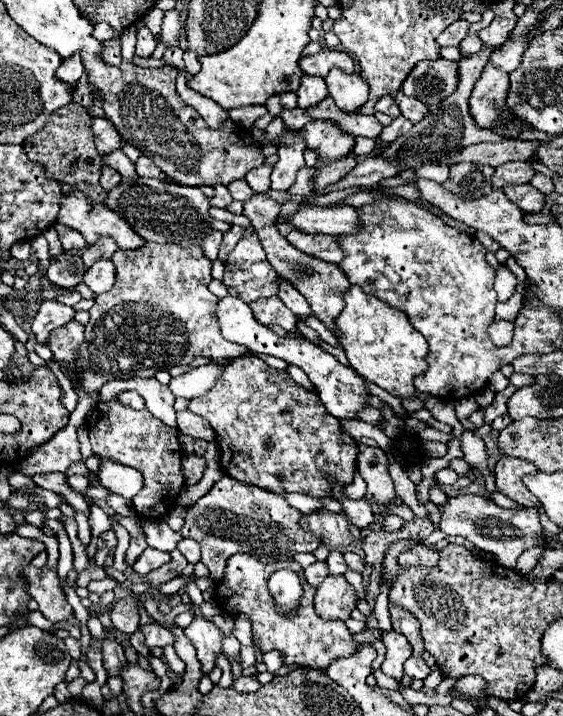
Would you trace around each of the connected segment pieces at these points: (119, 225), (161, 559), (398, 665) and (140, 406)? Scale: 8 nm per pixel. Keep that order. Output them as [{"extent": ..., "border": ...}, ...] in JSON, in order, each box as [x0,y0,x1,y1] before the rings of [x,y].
[{"extent":[56,190,146,250],"border":[[[76,190],[76,194],[70,194],[68,198],[62,198],[56,222],[78,230],[88,246],[96,244],[104,236],[110,236],[120,250],[138,250],[146,244],[128,226],[128,222],[120,218],[120,214],[108,210],[102,204],[88,202],[88,198],[80,194],[80,190]]]},{"extent":[132,548,170,576],"border":[[[146,548],[138,558],[136,562],[132,564],[132,570],[138,574],[138,576],[146,576],[148,572],[164,566],[170,562],[170,554],[168,552],[162,552],[162,550],[156,550],[156,548]]]},{"extent":[382,632,412,682],"border":[[[386,632],[382,636],[384,636],[384,646],[386,646],[386,660],[382,662],[382,672],[386,676],[392,676],[398,682],[402,682],[404,662],[412,656],[412,646],[398,632]]]},{"extent":[118,392,144,410],"border":[[[122,392],[118,394],[118,400],[124,404],[124,406],[130,406],[134,410],[144,410],[144,400],[140,398],[140,394],[136,392]]]}]

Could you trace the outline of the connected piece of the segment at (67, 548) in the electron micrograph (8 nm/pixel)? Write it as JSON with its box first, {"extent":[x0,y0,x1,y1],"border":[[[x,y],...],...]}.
{"extent":[44,517,74,592],"border":[[[45,517],[44,523],[50,526],[54,532],[56,532],[56,538],[58,538],[58,544],[60,544],[60,560],[58,560],[58,578],[60,578],[60,586],[62,586],[62,592],[66,592],[66,582],[68,582],[68,572],[72,570],[74,566],[74,552],[72,552],[72,544],[68,540],[68,534],[64,532],[64,528],[60,526],[58,520]]]}

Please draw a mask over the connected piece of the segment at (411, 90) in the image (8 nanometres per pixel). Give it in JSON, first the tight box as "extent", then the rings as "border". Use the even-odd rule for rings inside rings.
{"extent":[402,58,458,106],"border":[[[438,58],[434,62],[418,62],[404,80],[402,92],[430,106],[452,94],[456,86],[458,86],[456,62]]]}

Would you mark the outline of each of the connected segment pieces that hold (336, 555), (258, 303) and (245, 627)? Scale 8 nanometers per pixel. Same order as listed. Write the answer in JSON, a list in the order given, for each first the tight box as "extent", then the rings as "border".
[{"extent":[326,550,348,574],"border":[[[332,550],[332,552],[328,554],[326,562],[328,562],[328,566],[330,566],[330,574],[344,574],[346,568],[348,568],[346,562],[344,562],[344,558],[342,558],[342,552],[338,552],[338,550]]]},{"extent":[250,298,305,339],"border":[[[258,298],[250,304],[254,318],[264,324],[264,326],[272,326],[278,324],[282,326],[286,332],[291,332],[297,338],[305,339],[296,326],[296,316],[284,306],[284,302],[280,298]]]},{"extent":[234,616,252,646],"border":[[[238,616],[234,622],[234,636],[240,640],[242,646],[252,644],[252,632],[250,632],[250,620],[246,616]]]}]

